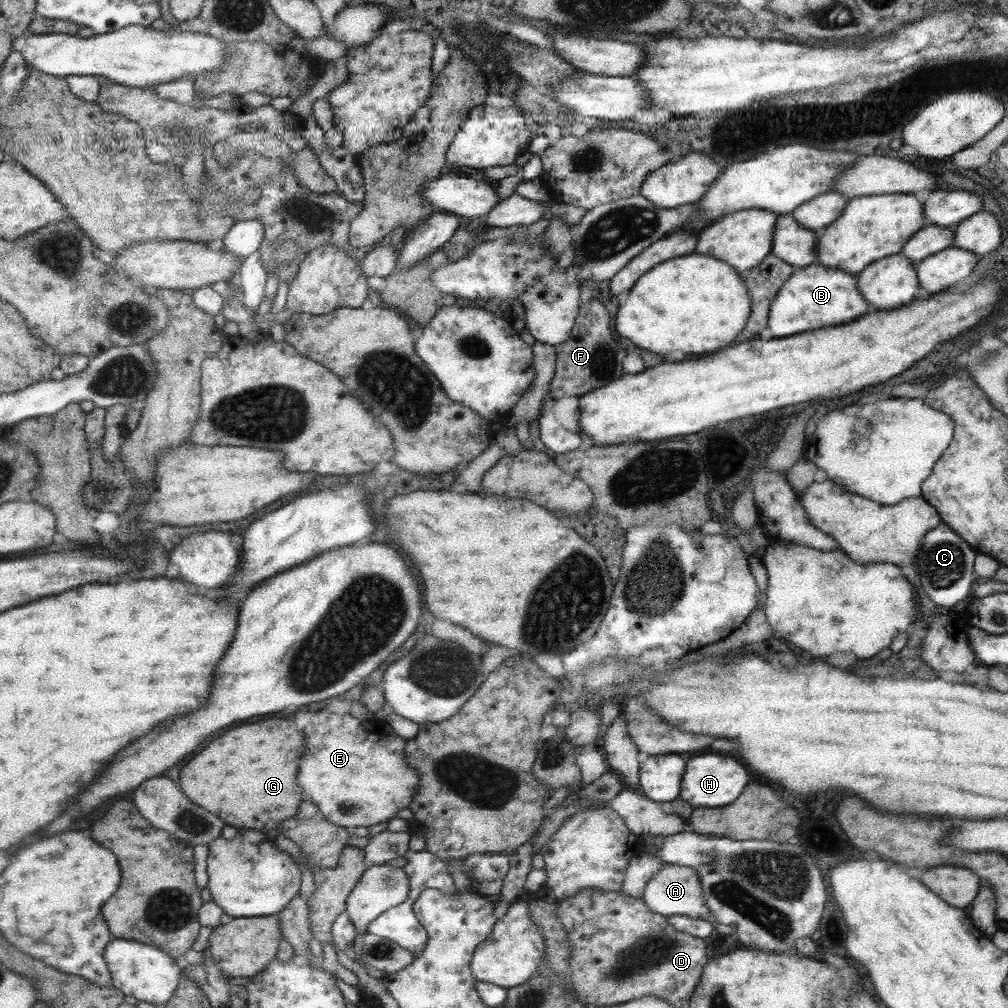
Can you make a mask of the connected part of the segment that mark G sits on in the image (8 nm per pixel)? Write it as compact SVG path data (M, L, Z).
M283 718L233 728L183 766L179 784L195 804L211 808L215 816L223 816L227 826L269 830L273 834L283 820L299 810L301 790L295 774L299 758L305 754L303 740L305 736L295 722Z

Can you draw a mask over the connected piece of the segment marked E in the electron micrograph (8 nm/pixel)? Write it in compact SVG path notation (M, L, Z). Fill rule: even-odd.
M326 709L315 712L313 720L303 728L307 732L307 756L303 756L303 768L299 768L299 784L303 784L303 800L315 800L315 804L331 824L340 827L373 826L395 818L395 815L411 805L418 786L415 770L403 762L406 740L396 736L389 725L377 718L364 721L349 713L338 715Z

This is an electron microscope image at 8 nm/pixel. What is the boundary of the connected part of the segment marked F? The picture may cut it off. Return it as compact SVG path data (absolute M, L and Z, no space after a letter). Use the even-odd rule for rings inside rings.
M591 298L579 307L571 333L565 342L553 345L556 356L554 373L548 384L549 396L554 400L579 397L595 388L603 388L608 382L622 375L623 348L613 340L609 313L596 299Z

